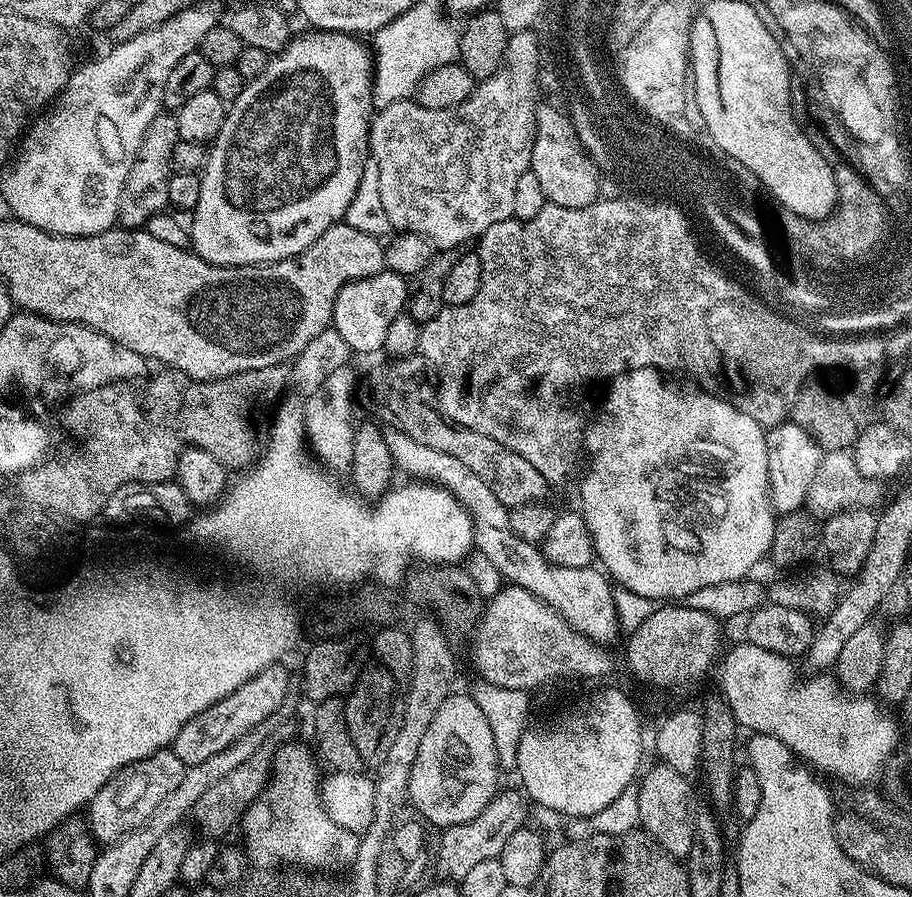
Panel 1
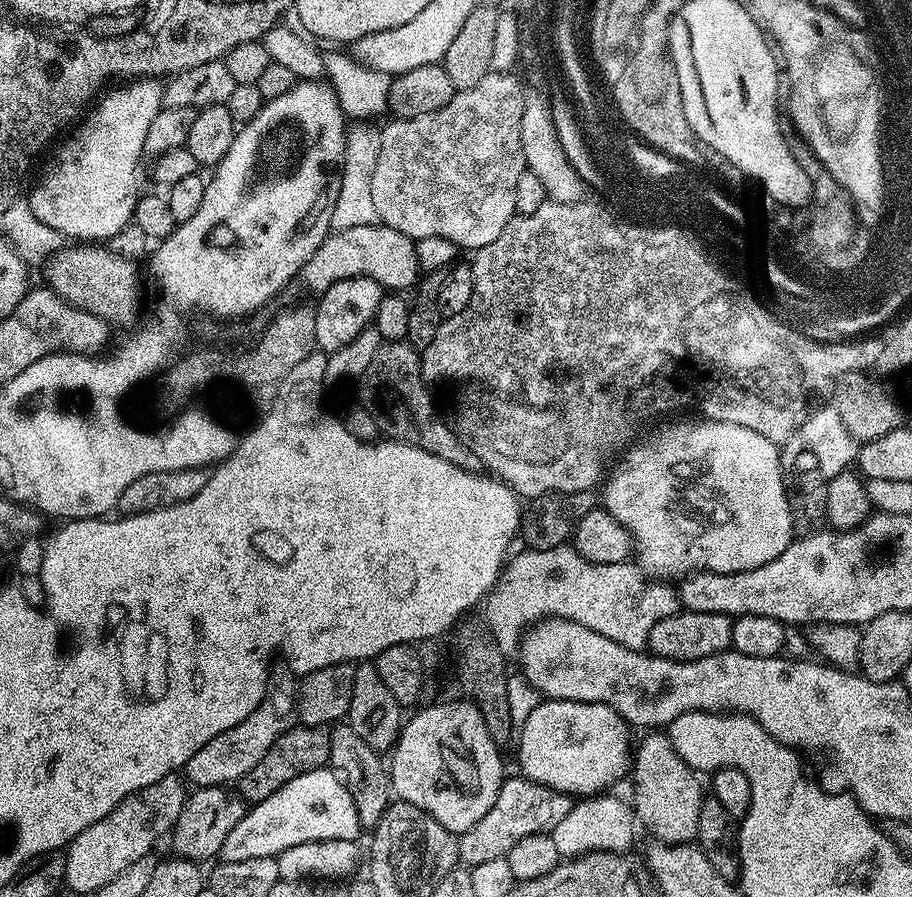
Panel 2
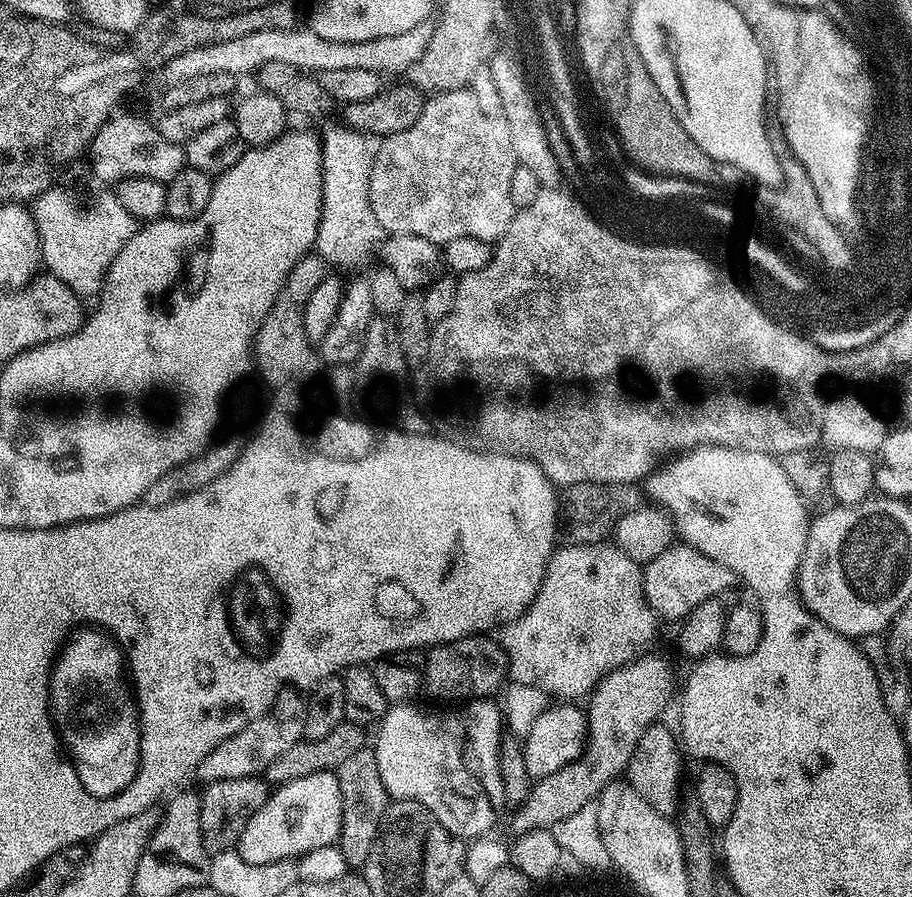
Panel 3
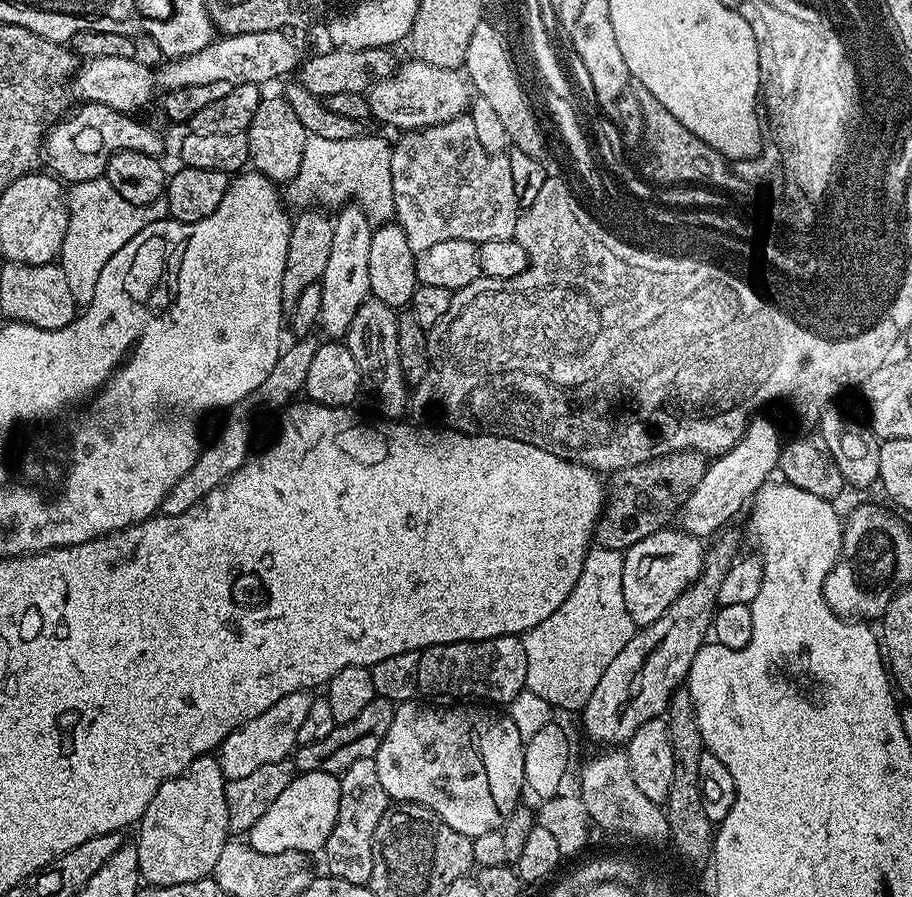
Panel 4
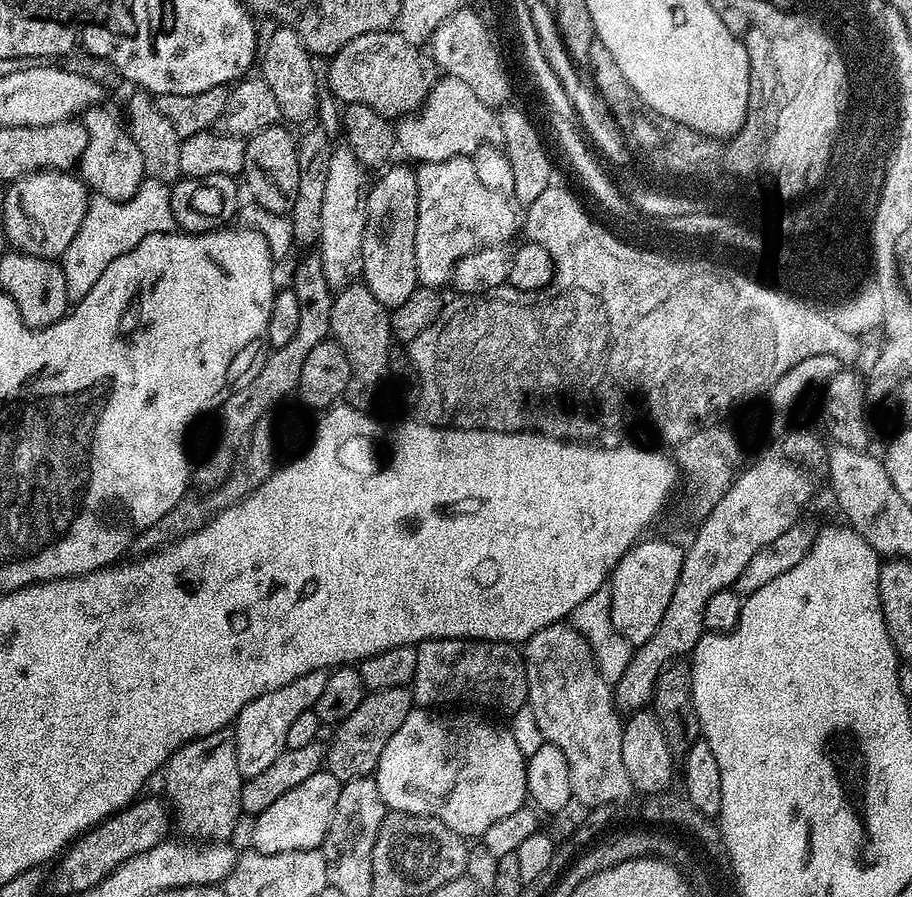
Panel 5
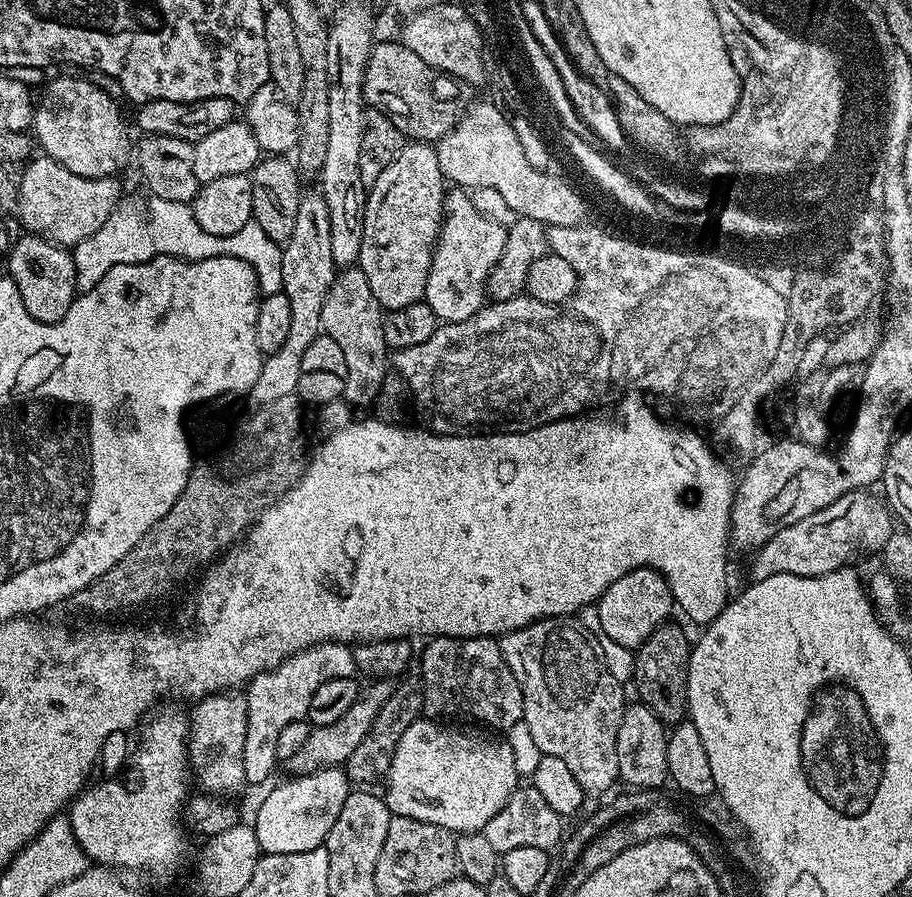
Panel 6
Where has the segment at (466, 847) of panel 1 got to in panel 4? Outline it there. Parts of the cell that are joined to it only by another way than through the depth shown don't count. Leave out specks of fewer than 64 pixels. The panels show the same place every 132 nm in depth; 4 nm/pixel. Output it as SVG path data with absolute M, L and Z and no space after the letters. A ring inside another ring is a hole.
M717 535L711 541L711 543L713 542L712 549L709 552L707 549L703 553L704 566L700 577L685 592L678 594L678 598L674 598L670 610L666 610L666 614L662 614L662 618L645 624L637 630L630 638L630 642L626 642L626 646L622 646L618 658L614 658L614 662L610 662L610 666L606 666L606 674L602 674L602 678L598 678L598 686L594 686L594 694L590 694L590 698L582 709L584 732L594 743L600 744L596 746L627 745L628 740L634 738L634 730L638 730L638 726L642 726L642 722L650 722L667 713L670 698L676 693L676 689L687 681L694 656L698 654L698 650L710 636L712 618L718 607L716 603L718 586L722 586L722 578L726 574L726 570L738 556L735 538L724 535Z

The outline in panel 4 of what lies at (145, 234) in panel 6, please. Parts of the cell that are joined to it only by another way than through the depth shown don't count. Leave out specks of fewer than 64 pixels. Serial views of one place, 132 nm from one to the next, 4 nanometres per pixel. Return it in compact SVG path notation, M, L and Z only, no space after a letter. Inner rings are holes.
M106 178L87 180L71 185L67 189L68 225L66 238L62 246L58 263L66 274L66 283L70 285L70 294L74 294L77 306L86 306L94 298L94 286L98 286L98 274L106 267L106 262L145 228L150 222L162 220L168 216L168 201L161 198L153 204L131 204L110 186Z

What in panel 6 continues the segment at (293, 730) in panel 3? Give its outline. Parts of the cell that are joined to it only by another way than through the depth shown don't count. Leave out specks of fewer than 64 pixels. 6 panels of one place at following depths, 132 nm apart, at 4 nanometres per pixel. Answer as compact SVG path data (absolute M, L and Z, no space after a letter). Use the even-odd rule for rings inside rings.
M315 644L290 658L271 672L261 672L255 676L246 688L248 701L248 721L246 722L246 750L242 762L246 770L249 785L260 784L278 767L276 750L278 734L290 722L307 717L310 698L322 682L334 678L353 678L357 675L356 663L352 657L352 648L347 644Z

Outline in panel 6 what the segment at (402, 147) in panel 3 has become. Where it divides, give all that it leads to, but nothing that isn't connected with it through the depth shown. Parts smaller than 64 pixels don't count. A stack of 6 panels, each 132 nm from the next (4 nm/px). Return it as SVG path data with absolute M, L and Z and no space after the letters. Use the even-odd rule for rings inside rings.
M452 191L444 198L444 222L440 225L440 236L432 252L423 298L423 303L434 310L437 321L446 324L462 322L484 307L488 276L498 258L502 258L502 250L508 241L507 227L480 213L467 191Z

